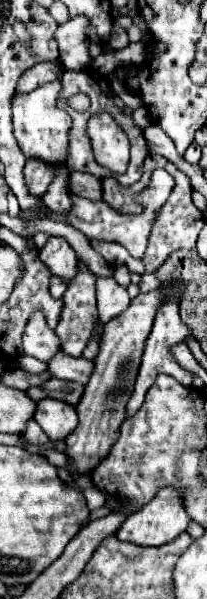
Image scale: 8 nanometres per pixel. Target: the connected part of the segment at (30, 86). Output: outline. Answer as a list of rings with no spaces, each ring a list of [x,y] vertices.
[[[37,63],[23,73],[23,77],[17,83],[17,91],[23,91],[23,93],[33,91],[35,87],[41,87],[43,83],[59,79],[61,73],[63,73],[63,65],[55,67],[55,63]]]

